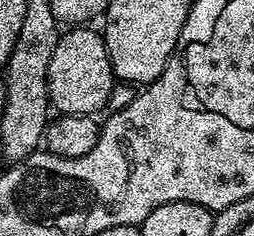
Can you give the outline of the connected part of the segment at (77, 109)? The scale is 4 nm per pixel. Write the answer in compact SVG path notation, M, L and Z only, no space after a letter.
M73 26L62 31L55 46L55 54L51 54L49 67L49 98L52 107L66 116L93 116L100 108L104 109L108 105L114 83L113 67L111 58L107 54L104 35L98 29L96 32L93 26Z

